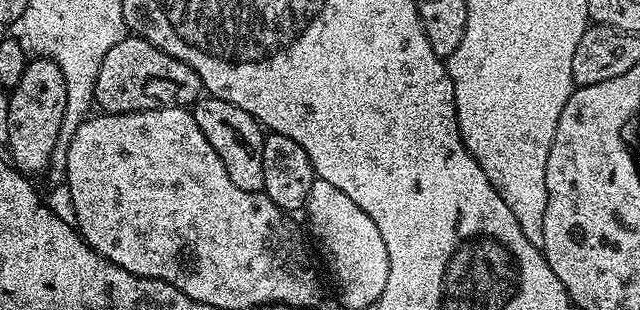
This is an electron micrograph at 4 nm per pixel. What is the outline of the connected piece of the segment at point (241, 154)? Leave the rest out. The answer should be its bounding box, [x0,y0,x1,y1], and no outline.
[192,95,264,192]

